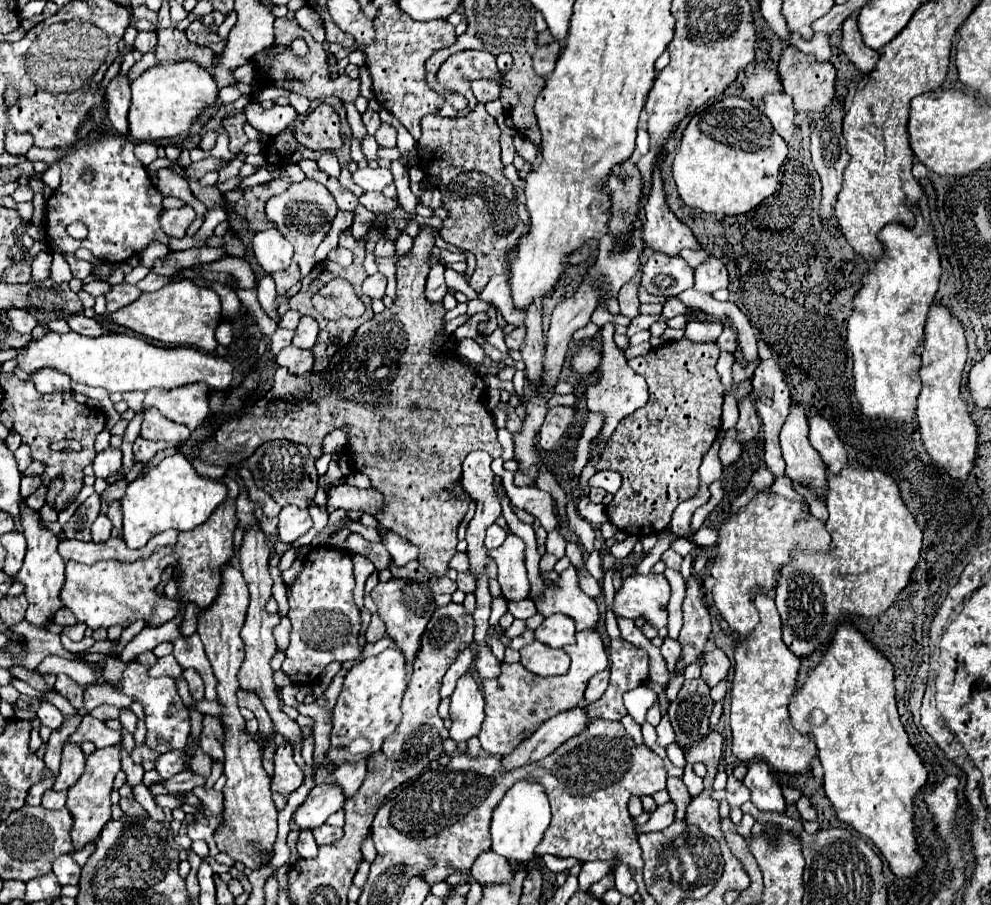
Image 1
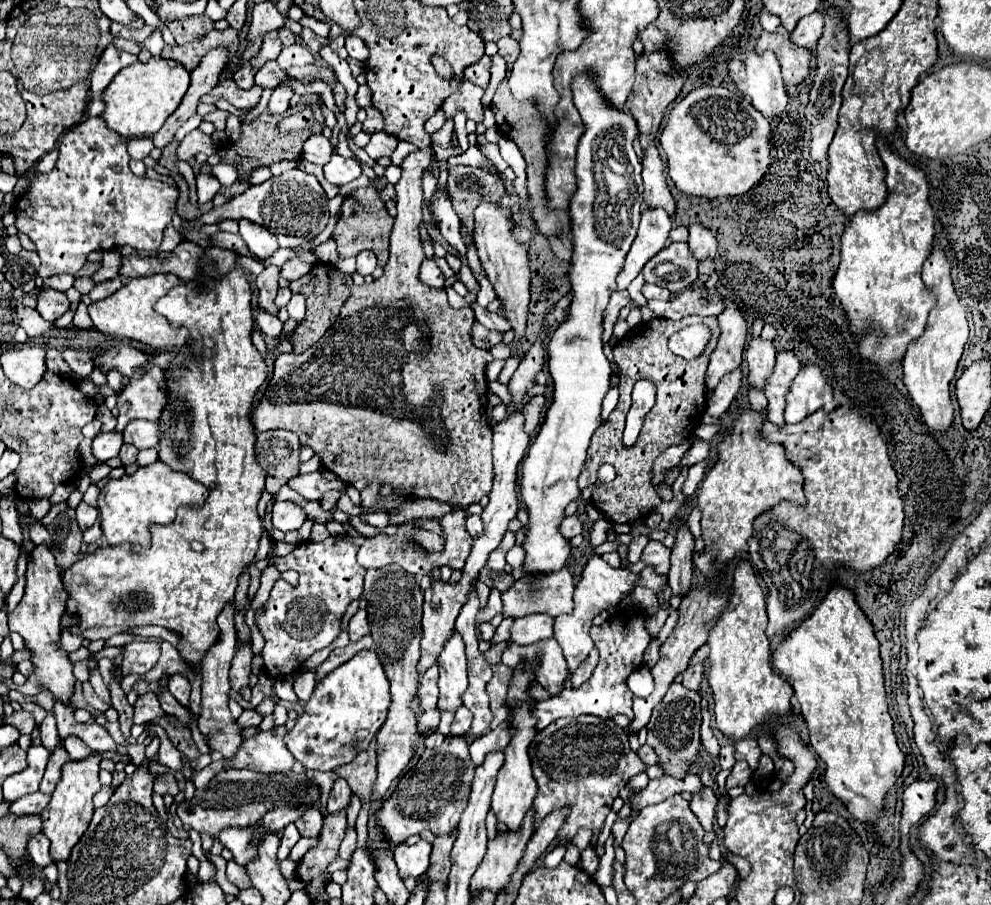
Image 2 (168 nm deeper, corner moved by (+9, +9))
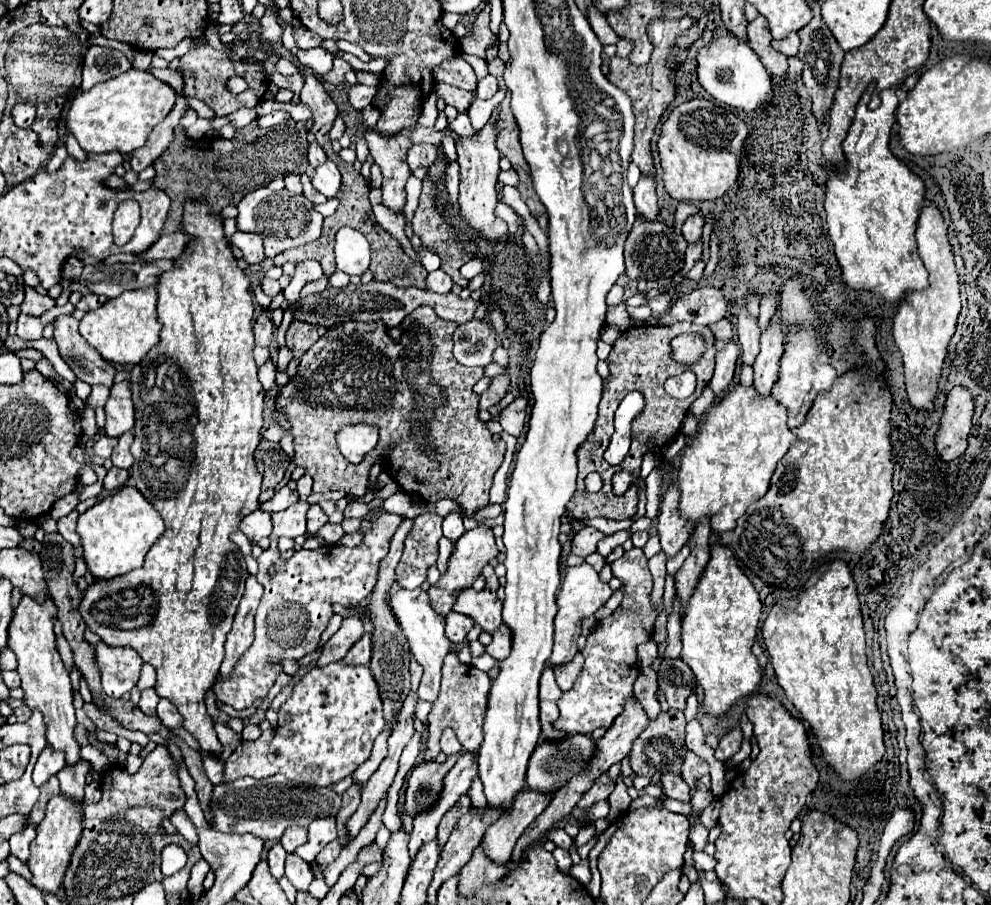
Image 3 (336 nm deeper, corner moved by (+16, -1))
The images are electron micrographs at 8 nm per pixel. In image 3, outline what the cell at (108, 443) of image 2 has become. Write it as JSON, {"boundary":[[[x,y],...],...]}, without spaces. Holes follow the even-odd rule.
{"boundary":[[[110,436],[98,438],[96,444],[94,444],[94,454],[100,456],[100,458],[110,458],[112,448],[116,446],[116,442],[118,442],[118,438],[110,438]]]}

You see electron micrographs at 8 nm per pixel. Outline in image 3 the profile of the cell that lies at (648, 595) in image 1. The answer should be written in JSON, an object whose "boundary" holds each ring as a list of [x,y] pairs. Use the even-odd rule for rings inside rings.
{"boundary":[[[586,562],[580,566],[568,566],[566,574],[564,574],[564,582],[560,586],[560,592],[556,596],[558,602],[558,614],[554,620],[554,648],[552,648],[552,656],[550,662],[560,666],[566,664],[574,658],[574,654],[578,652],[576,640],[580,636],[580,622],[586,616],[592,616],[608,598],[610,598],[612,590],[608,588],[608,584],[600,582],[596,570],[592,566],[588,566]]]}

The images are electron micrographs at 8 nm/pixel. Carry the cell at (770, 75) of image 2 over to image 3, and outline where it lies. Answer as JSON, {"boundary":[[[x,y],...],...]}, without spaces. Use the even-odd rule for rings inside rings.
{"boundary":[[[728,34],[728,36],[712,38],[706,46],[698,50],[696,62],[698,62],[696,66],[698,82],[716,102],[722,102],[746,112],[754,112],[770,100],[770,92],[772,92],[770,74],[766,72],[760,58],[752,52],[752,48],[746,42],[738,40],[736,36]]]}

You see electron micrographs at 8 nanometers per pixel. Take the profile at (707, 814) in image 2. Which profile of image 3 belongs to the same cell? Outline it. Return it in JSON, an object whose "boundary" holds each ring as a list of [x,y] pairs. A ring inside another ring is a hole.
{"boundary":[[[662,774],[662,782],[664,782],[664,794],[668,798],[676,798],[680,802],[690,802],[690,788],[688,784],[682,780],[680,774]]]}

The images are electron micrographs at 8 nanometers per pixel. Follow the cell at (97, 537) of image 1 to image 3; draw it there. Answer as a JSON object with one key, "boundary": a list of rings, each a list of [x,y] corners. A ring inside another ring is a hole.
{"boundary":[[[72,510],[70,514],[66,514],[64,518],[58,520],[58,532],[72,544],[72,546],[78,546],[80,544],[80,538],[78,534],[74,532],[76,530],[76,520],[78,520],[78,512]]]}

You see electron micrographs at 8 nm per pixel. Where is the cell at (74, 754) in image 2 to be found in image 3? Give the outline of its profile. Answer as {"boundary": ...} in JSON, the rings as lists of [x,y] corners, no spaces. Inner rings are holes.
{"boundary":[[[82,760],[76,766],[66,766],[64,770],[60,770],[60,774],[56,774],[60,780],[60,790],[68,800],[72,802],[84,800],[84,786],[86,786],[88,770],[90,770],[90,762]]]}

